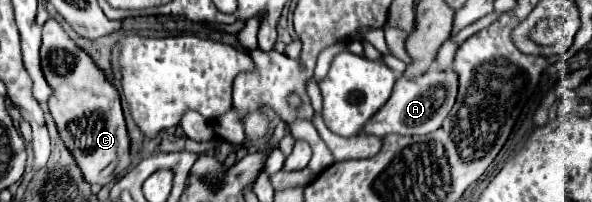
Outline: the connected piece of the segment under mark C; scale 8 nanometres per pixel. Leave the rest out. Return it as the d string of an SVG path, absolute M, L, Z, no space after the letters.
M48 19L42 27L42 71L50 87L56 91L50 99L50 111L58 125L60 137L72 151L76 163L90 183L106 185L124 173L122 161L130 161L130 139L118 89L106 79L106 73L92 57L76 47L58 21Z

